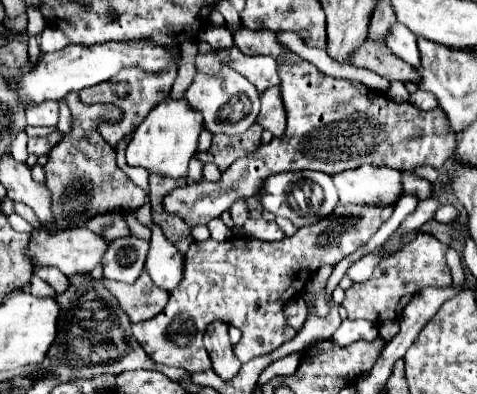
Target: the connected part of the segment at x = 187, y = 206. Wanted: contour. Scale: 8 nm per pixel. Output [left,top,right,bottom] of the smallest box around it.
[164,28,456,224]

